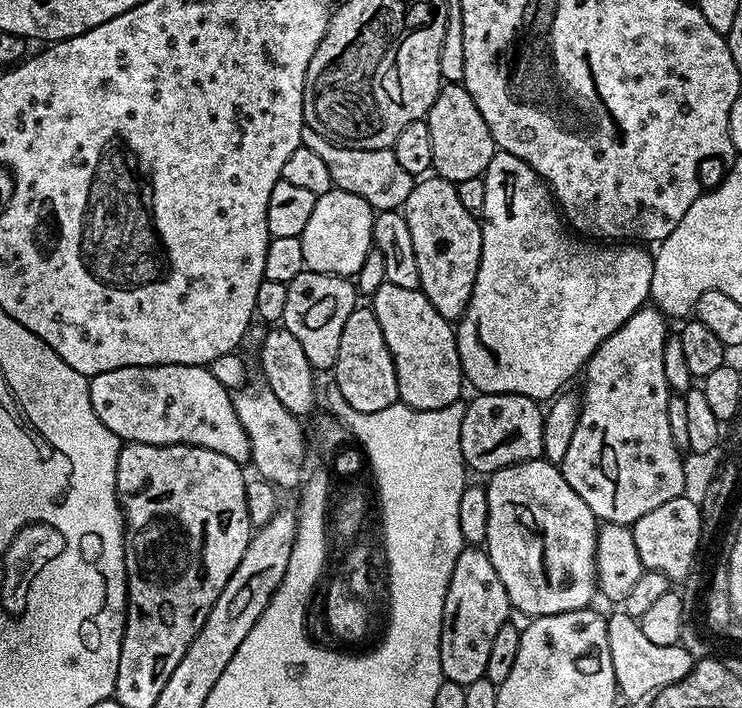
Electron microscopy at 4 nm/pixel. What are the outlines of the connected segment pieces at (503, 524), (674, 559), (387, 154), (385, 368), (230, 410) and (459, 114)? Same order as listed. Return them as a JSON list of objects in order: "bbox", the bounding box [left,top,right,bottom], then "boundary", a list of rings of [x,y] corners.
[{"bbox":[484,458,598,616],"boundary":[[[539,458],[536,460],[522,461],[520,464],[506,465],[504,468],[491,473],[487,477],[486,491],[488,493],[488,516],[487,516],[487,538],[484,546],[490,562],[494,562],[494,570],[498,570],[498,578],[502,578],[502,586],[506,586],[506,594],[510,598],[513,608],[524,610],[531,616],[549,616],[550,614],[566,614],[570,610],[582,610],[593,603],[592,595],[598,592],[598,581],[596,578],[596,533],[598,521],[596,515],[574,494],[570,482],[566,482],[563,471],[557,465],[551,464],[549,460]]]},{"bbox":[630,494,702,582],"boundary":[[[685,494],[678,498],[670,498],[670,502],[662,502],[662,506],[650,510],[650,514],[642,514],[638,522],[634,522],[630,527],[634,546],[638,546],[638,558],[643,562],[645,569],[649,572],[661,572],[666,574],[670,582],[682,582],[697,567],[696,551],[702,548],[700,535],[702,534],[702,514],[700,505],[695,499],[691,500],[691,495]]]},{"bbox":[300,126,414,212],"boundary":[[[306,126],[300,135],[300,142],[303,147],[314,150],[314,154],[322,158],[322,162],[326,162],[333,185],[339,191],[358,194],[358,198],[362,198],[376,212],[394,212],[403,209],[406,198],[410,198],[414,178],[406,174],[406,170],[402,170],[391,148],[375,148],[374,150],[345,148],[344,145],[327,140],[322,134]]]},{"bbox":[334,306,399,410],"boundary":[[[357,306],[350,318],[346,318],[346,326],[342,326],[342,342],[338,342],[334,375],[336,388],[340,391],[339,399],[346,401],[354,410],[386,410],[386,406],[399,401],[396,367],[386,346],[386,338],[382,338],[382,326],[378,326],[378,318],[371,307]]]},{"bbox":[88,364,252,466],"boundary":[[[155,364],[154,366],[122,366],[118,370],[106,370],[106,374],[98,374],[91,377],[88,382],[90,390],[90,406],[94,406],[94,414],[98,414],[98,418],[102,422],[102,426],[106,426],[106,430],[110,430],[122,442],[130,444],[153,444],[154,446],[170,446],[171,444],[189,444],[190,446],[198,446],[206,450],[214,450],[218,454],[226,454],[226,458],[230,458],[235,464],[241,466],[247,465],[252,458],[250,450],[250,438],[246,434],[246,430],[242,426],[242,422],[238,422],[238,414],[234,410],[234,402],[232,401],[233,393],[226,386],[222,386],[222,382],[218,382],[218,378],[214,378],[211,367],[203,364]]]},{"bbox":[426,82,498,184],"boundary":[[[460,82],[443,85],[426,117],[430,126],[430,142],[434,146],[432,167],[435,175],[453,184],[466,182],[466,178],[483,176],[498,151],[496,140],[490,134],[474,98]]]}]

